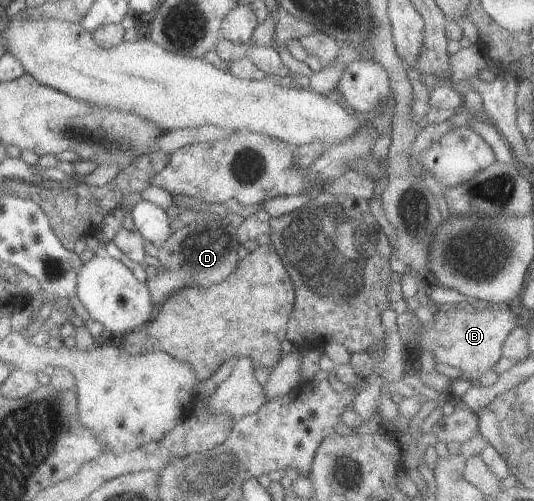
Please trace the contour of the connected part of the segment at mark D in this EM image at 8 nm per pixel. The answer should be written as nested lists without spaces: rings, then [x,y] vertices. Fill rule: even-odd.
[[[211,216],[208,220],[199,219],[198,221],[191,221],[187,225],[183,225],[179,229],[176,229],[165,241],[157,248],[157,261],[159,261],[159,267],[161,271],[157,270],[157,273],[153,277],[146,278],[144,281],[147,291],[150,294],[151,302],[154,303],[154,307],[158,307],[162,302],[169,297],[171,293],[175,293],[177,289],[183,289],[183,287],[195,286],[207,286],[219,283],[223,281],[238,264],[239,257],[237,257],[237,247],[239,243],[235,237],[235,228],[231,227],[228,223],[222,219],[221,216]]]

